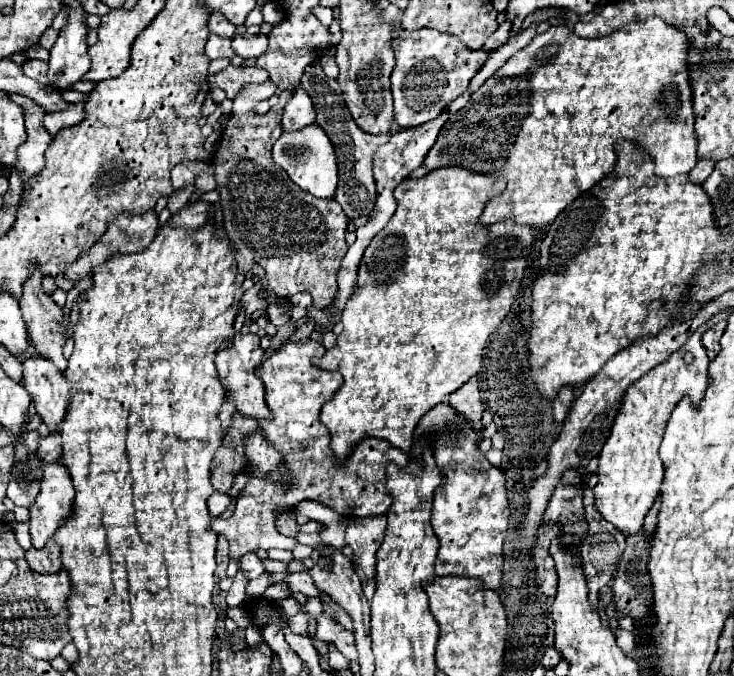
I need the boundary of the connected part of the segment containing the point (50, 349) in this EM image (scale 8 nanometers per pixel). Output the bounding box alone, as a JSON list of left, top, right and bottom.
[19,273,67,371]

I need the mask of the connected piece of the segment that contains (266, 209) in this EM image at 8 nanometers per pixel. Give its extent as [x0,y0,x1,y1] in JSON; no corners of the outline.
[207,65,347,305]

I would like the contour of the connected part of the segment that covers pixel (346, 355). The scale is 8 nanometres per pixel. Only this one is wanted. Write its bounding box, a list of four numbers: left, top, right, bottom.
[313,167,533,461]

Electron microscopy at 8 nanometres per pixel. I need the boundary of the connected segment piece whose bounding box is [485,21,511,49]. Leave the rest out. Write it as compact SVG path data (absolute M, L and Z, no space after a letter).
M509 21L501 23L499 29L497 29L489 39L487 39L485 49L497 49L499 45L503 45L503 43L507 41L507 37L509 37L509 31L511 31L511 23L509 23Z

